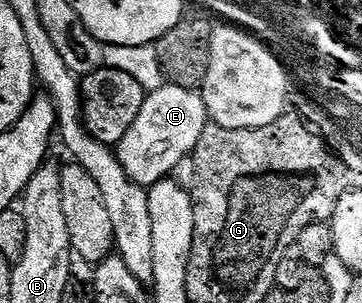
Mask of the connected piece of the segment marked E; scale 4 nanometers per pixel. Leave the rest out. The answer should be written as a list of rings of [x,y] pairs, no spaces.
[[[164,83],[159,89],[150,90],[141,107],[141,115],[137,115],[137,120],[133,122],[133,127],[125,131],[125,139],[117,146],[117,156],[121,167],[129,175],[131,181],[137,182],[138,185],[150,187],[157,184],[158,181],[170,178],[171,173],[183,160],[190,158],[197,147],[197,139],[201,139],[201,131],[209,123],[207,108],[203,102],[202,92],[187,89],[186,84],[172,85]]]

